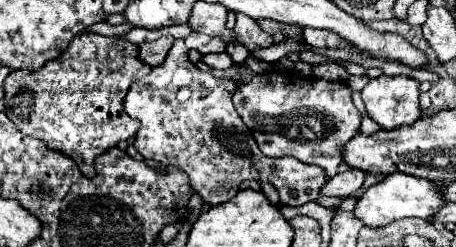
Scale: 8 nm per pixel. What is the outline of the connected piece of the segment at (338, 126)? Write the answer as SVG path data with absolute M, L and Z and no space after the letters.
M296 71L256 75L250 83L238 85L232 101L264 155L296 155L304 163L322 167L326 179L336 175L342 163L340 147L358 133L362 119L346 83L304 77Z

